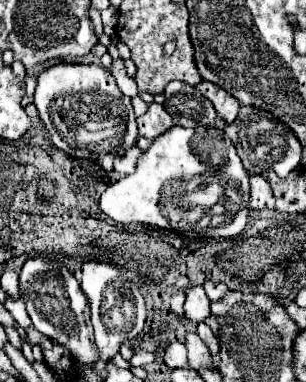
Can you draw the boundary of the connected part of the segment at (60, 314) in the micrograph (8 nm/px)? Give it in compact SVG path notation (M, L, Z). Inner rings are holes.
M41 256L27 260L19 274L19 286L29 318L41 334L67 346L77 362L97 362L97 344L93 338L93 326L89 322L89 302L77 278L65 266L61 266L61 262Z

